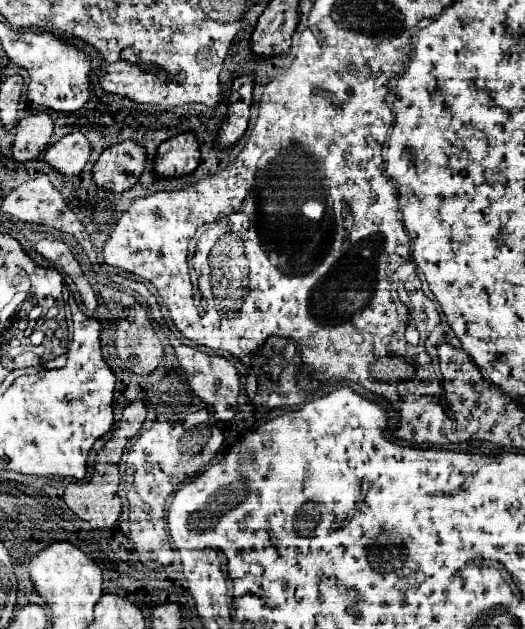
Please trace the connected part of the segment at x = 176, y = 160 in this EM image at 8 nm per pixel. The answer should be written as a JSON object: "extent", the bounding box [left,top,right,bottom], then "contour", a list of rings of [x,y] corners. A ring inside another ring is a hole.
{"extent":[156,133,200,177],"contour":[[[182,133],[174,139],[166,139],[156,153],[158,177],[180,177],[192,173],[200,163],[200,143],[194,133]]]}

